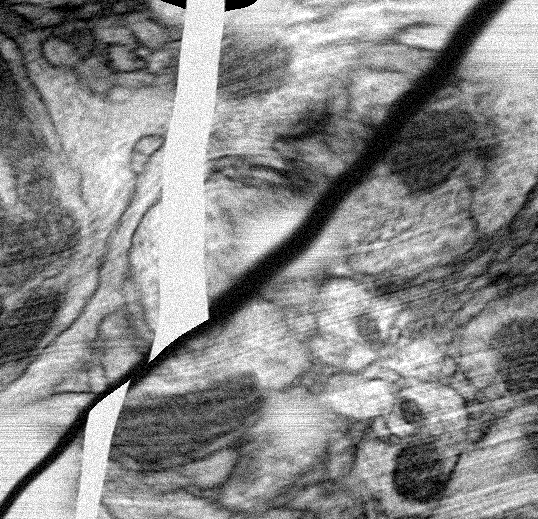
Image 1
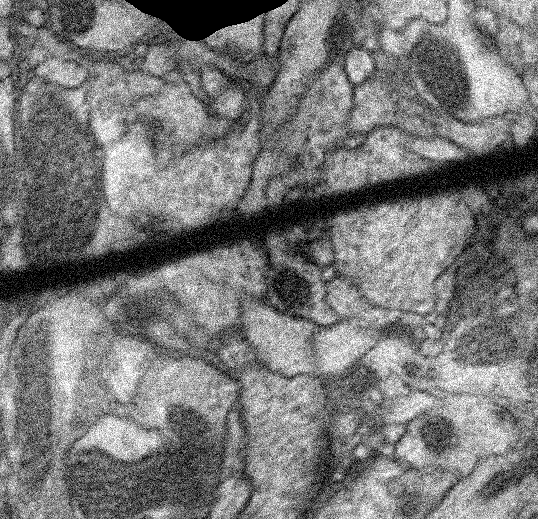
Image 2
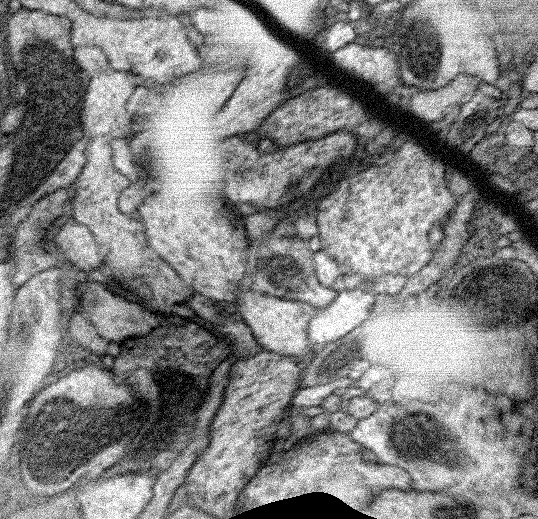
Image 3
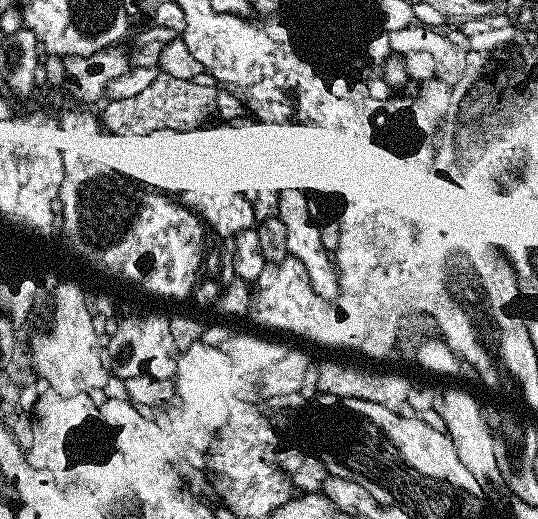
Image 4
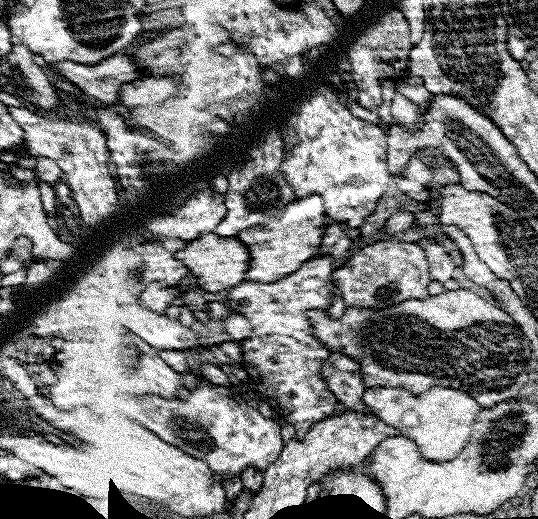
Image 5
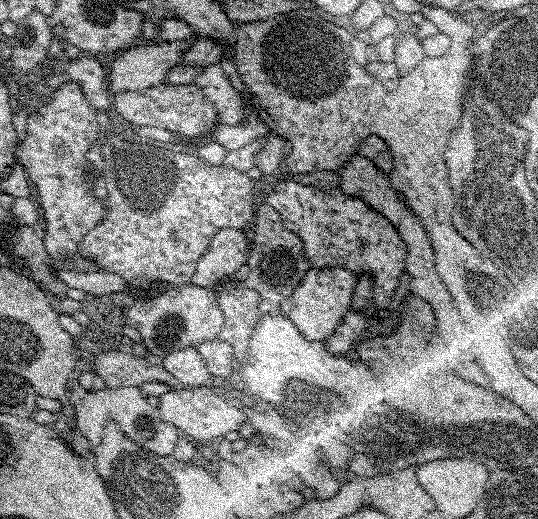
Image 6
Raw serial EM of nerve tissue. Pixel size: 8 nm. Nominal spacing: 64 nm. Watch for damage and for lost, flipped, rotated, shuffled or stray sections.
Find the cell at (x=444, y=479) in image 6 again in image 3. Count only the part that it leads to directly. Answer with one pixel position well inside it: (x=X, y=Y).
(x=109, y=509)

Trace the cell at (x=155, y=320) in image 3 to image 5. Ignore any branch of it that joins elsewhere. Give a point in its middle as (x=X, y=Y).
(x=442, y=266)

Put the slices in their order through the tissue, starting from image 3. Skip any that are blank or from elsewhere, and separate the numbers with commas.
3, 2, 5, 4, 1, 6

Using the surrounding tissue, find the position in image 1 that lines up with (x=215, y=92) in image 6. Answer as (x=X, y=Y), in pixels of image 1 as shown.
(x=371, y=101)

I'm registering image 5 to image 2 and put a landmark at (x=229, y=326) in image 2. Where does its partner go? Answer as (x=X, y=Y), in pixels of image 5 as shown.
(x=335, y=222)

